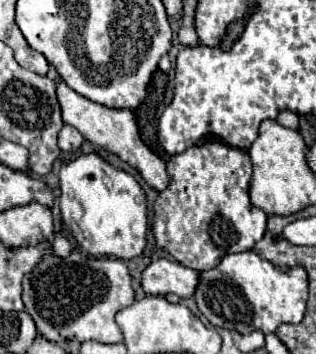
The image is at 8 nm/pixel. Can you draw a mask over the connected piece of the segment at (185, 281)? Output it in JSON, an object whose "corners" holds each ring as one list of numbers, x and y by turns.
{"corners":[[159,258,143,270,141,286,153,296,177,294,179,298,191,298,197,290,199,276,201,274,193,268,187,268,175,260]]}

